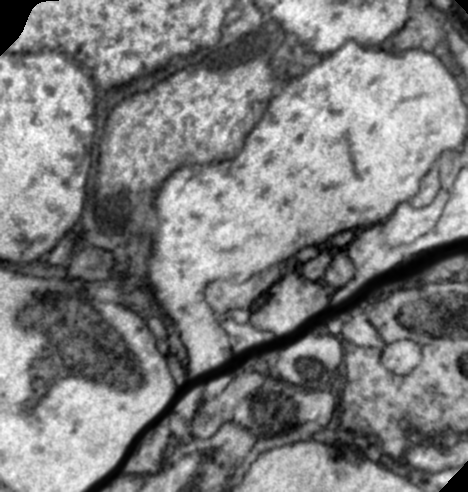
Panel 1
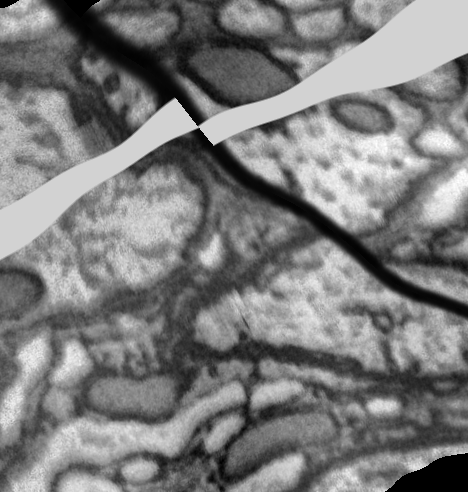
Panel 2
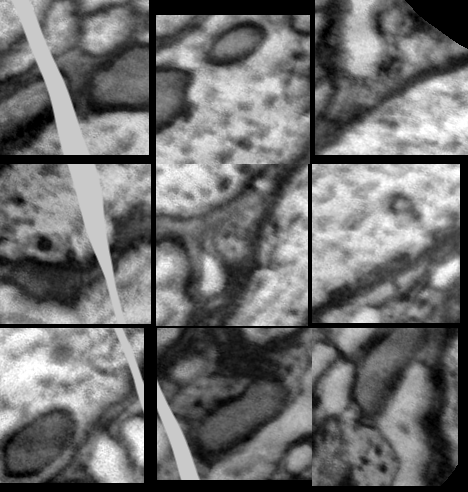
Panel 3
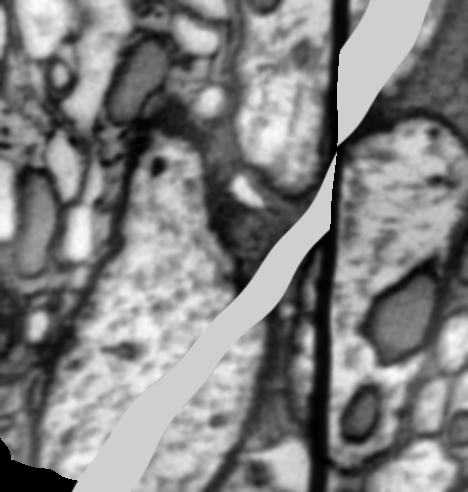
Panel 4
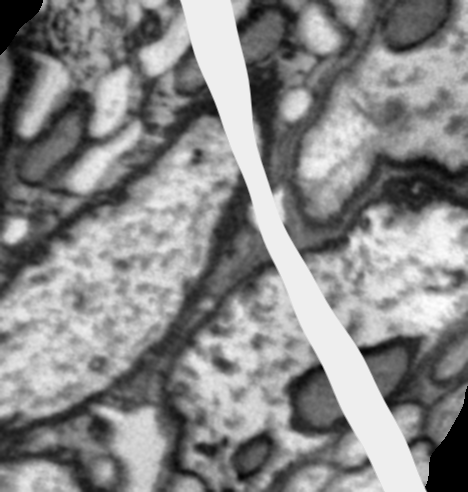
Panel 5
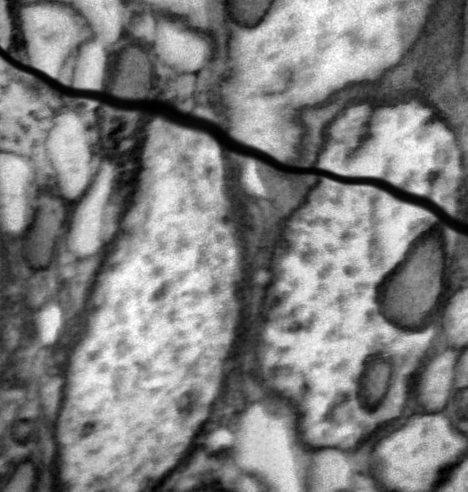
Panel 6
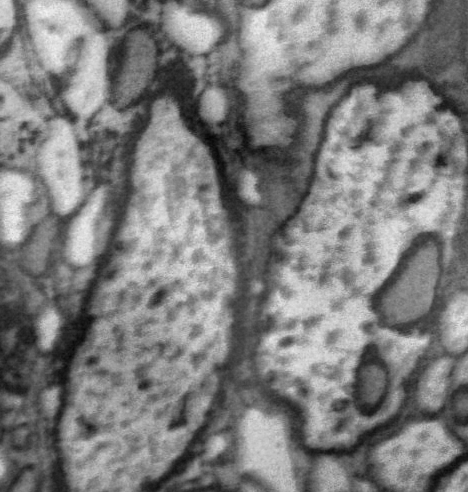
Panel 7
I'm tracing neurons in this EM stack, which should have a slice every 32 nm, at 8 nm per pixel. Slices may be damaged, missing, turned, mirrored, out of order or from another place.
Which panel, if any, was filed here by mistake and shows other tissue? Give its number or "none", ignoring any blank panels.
1

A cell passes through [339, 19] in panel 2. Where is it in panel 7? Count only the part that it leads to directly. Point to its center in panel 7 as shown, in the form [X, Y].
[433, 386]

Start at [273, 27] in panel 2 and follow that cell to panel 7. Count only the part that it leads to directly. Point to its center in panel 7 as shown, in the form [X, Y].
[460, 321]

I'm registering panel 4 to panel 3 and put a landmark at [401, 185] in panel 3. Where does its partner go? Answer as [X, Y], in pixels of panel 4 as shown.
[136, 364]

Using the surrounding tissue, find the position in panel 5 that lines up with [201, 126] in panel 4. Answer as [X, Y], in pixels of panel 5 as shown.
[273, 125]

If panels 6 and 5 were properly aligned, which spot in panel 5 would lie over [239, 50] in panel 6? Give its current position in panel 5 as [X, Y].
[373, 61]

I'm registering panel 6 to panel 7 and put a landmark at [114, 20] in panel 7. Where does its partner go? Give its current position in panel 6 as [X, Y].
[109, 31]

